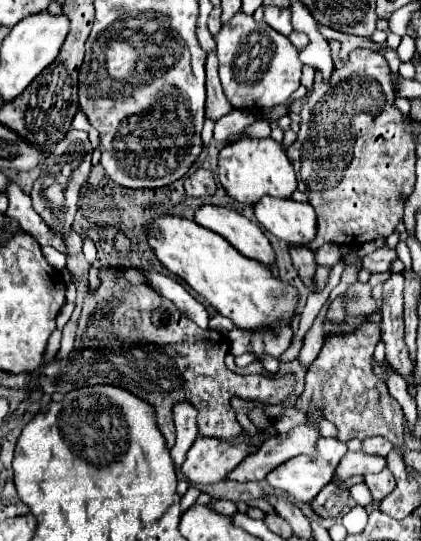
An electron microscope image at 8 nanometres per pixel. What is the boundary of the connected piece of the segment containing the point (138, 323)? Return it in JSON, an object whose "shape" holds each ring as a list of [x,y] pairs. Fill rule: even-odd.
{"shape":[[[108,265],[100,267],[98,273],[98,289],[92,291],[90,283],[86,283],[84,289],[74,351],[64,363],[48,363],[40,373],[38,387],[48,395],[54,391],[68,393],[76,387],[98,383],[124,387],[156,407],[158,427],[168,447],[172,447],[174,441],[172,407],[180,401],[196,407],[200,435],[224,441],[238,439],[242,427],[230,407],[236,373],[224,363],[230,345],[222,339],[212,341],[208,331],[196,327],[170,299],[160,297],[160,293],[146,283],[142,267],[120,271]],[[108,325],[118,339],[108,339]]]}

